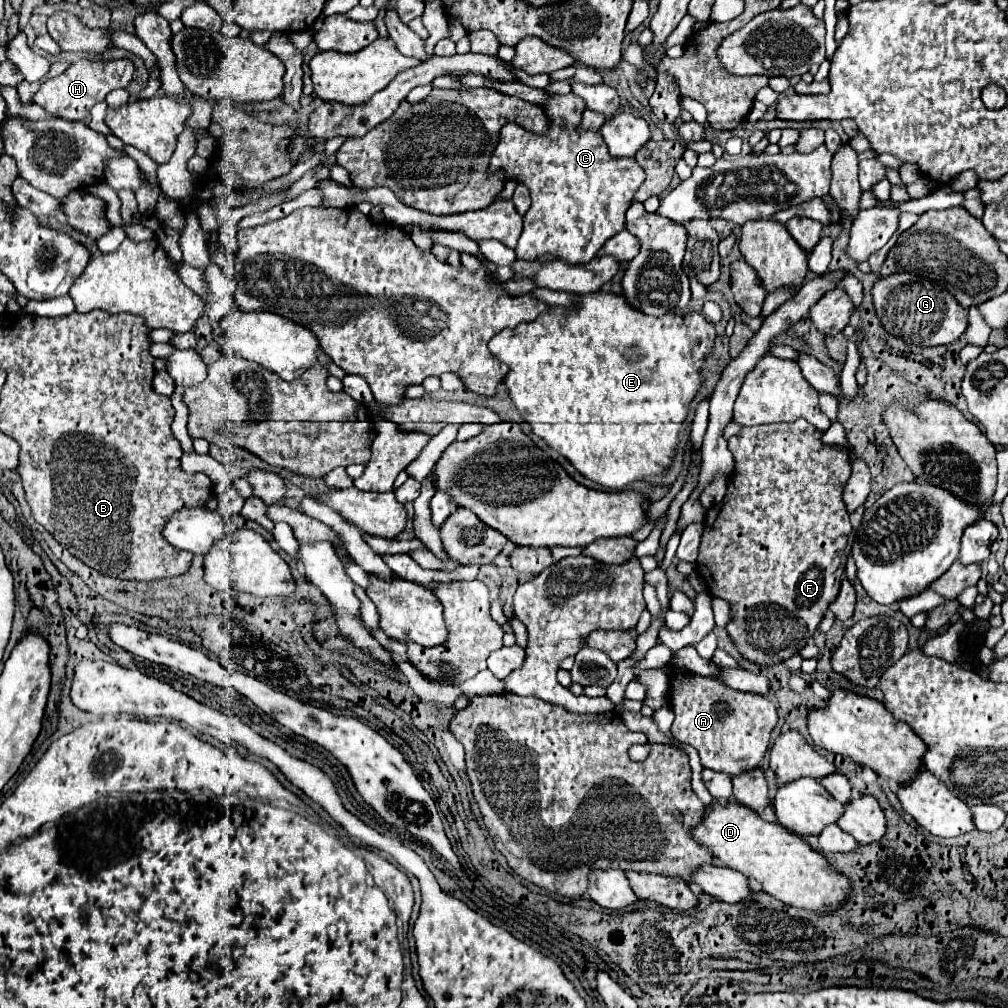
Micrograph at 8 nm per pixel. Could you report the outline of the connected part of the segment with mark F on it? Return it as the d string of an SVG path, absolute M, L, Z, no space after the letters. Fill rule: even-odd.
M798 419L794 423L772 423L772 425L742 427L740 433L730 437L730 441L728 441L728 449L732 451L734 461L736 461L736 473L730 477L726 497L722 501L722 507L720 507L714 523L710 527L704 527L696 569L704 577L704 583L706 583L708 591L714 597L720 597L720 599L730 603L730 621L726 625L726 631L730 633L730 639L732 639L734 647L738 649L738 653L746 661L752 661L752 663L758 663L758 665L782 663L788 657L796 655L806 645L806 641L818 629L828 605L836 599L840 583L842 583L842 575L844 575L844 569L846 569L848 535L852 531L852 525L850 525L850 519L848 519L846 505L842 501L842 489L844 489L844 485L850 477L850 463L848 463L850 451L822 445L820 437L822 437L822 431L814 429L814 425L810 425L808 421L802 421L802 419Z

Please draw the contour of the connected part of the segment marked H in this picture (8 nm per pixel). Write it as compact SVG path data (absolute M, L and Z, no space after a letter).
M120 59L120 61L76 61L74 65L70 65L62 75L54 77L54 79L46 79L38 93L34 93L32 103L44 107L50 115L66 119L66 121L86 121L90 109L98 103L104 101L104 97L108 95L108 91L118 89L118 87L128 87L130 79L132 79L132 63L128 59Z

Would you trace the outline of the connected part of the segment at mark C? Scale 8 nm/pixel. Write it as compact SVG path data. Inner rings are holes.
M548 93L542 107L550 121L548 133L536 135L522 129L520 125L504 125L500 129L500 141L496 145L496 151L490 157L488 171L502 171L506 179L524 183L530 189L532 207L524 215L524 231L514 249L518 259L535 260L538 255L554 253L558 259L572 265L586 263L594 259L594 255L606 239L614 237L624 229L624 213L632 203L632 197L638 191L638 187L644 183L644 171L634 157L610 157L600 133L578 129L578 125L582 123L582 111L586 109L586 103L580 101L580 97L576 97L574 93Z

